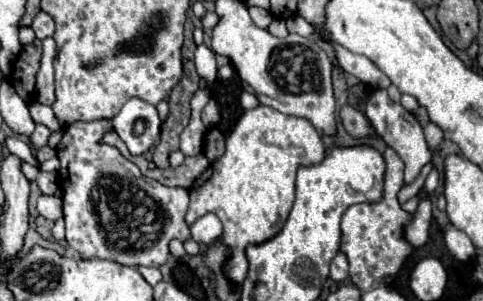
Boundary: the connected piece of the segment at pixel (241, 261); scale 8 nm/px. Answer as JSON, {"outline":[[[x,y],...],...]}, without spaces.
{"outline":[[[256,106],[252,110],[246,110],[238,124],[226,136],[226,149],[222,158],[216,160],[210,168],[204,170],[204,174],[194,182],[190,190],[190,208],[186,214],[186,222],[196,222],[200,216],[214,212],[224,226],[222,242],[232,250],[232,258],[226,262],[224,272],[234,284],[242,284],[246,278],[248,262],[244,256],[244,250],[248,244],[260,244],[272,236],[278,234],[282,226],[282,218],[290,214],[292,202],[295,200],[296,170],[300,166],[310,166],[322,162],[326,156],[326,148],[322,142],[320,132],[308,122],[306,118],[296,118],[288,114],[280,114],[278,110],[272,110],[270,106]]]}

